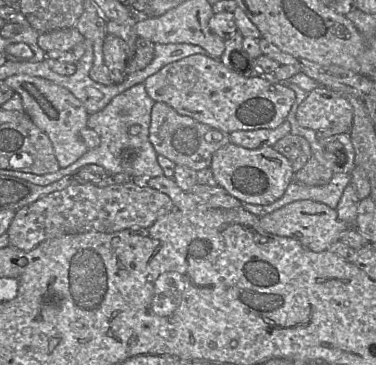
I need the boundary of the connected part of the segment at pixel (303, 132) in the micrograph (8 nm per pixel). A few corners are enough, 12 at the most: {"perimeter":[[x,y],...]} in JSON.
{"perimeter":[[286,81],[296,98],[286,120],[312,156],[335,173],[350,174],[355,150],[349,133],[323,140],[301,127],[295,114],[308,92]]}

